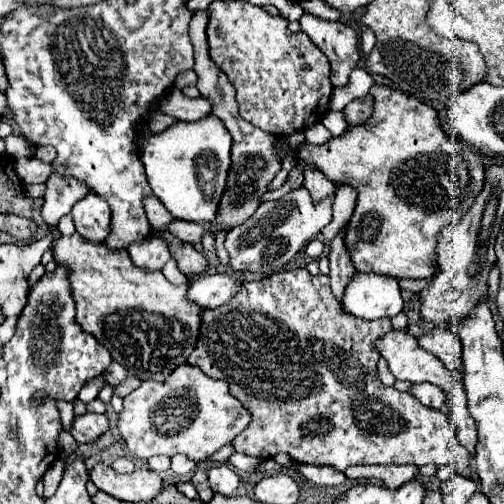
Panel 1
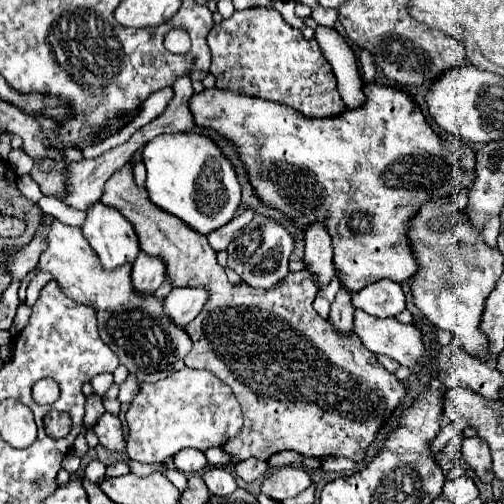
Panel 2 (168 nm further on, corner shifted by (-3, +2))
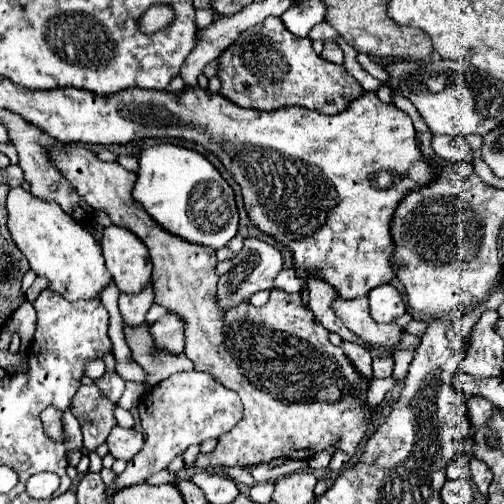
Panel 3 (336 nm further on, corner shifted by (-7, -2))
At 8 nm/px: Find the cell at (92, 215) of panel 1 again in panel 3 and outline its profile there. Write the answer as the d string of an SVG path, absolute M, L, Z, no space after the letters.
M111 224L103 230L101 248L107 272L121 292L135 294L151 280L149 252L135 234Z

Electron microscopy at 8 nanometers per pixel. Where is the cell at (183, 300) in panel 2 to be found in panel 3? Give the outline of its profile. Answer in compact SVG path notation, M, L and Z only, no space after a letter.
M169 312L151 324L151 334L155 344L171 354L183 352L183 320L179 316L171 316Z

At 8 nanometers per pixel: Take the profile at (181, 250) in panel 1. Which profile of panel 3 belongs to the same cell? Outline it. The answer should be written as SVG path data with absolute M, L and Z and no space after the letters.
M79 146L57 150L51 158L89 206L107 212L113 224L141 238L153 260L155 302L185 320L185 354L193 360L195 370L209 372L243 400L243 420L219 438L211 454L199 454L197 468L251 468L273 458L307 460L333 446L347 456L357 454L357 446L377 412L377 408L367 406L369 380L351 366L339 346L329 342L327 328L315 320L299 292L289 294L275 288L271 290L269 302L261 308L239 304L231 310L221 310L217 296L213 296L219 280L215 250L187 244L171 236L171 232L163 232L131 200L131 188L135 188L133 172L117 162L101 162L93 152Z

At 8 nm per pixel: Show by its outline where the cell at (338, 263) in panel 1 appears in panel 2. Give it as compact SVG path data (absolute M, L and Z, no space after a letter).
M341 288L337 292L335 302L331 304L331 312L329 312L331 326L341 334L353 334L353 312L355 308L351 304L351 292Z

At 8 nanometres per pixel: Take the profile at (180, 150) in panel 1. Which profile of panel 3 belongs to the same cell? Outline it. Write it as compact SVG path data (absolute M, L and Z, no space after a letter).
M169 142L149 146L143 150L143 154L139 154L139 174L137 174L133 198L141 202L147 214L171 234L181 236L183 240L193 244L211 246L213 250L223 248L237 234L239 228L239 212L237 212L233 188L223 180L219 170L203 154Z

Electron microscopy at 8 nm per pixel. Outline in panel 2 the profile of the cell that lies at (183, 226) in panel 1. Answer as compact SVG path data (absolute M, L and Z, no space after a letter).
M231 220L231 224L225 224L223 228L219 228L219 232L211 232L211 236L207 236L207 240L216 252L226 251L233 238L233 232L237 232L241 226L243 224L239 224L239 220Z

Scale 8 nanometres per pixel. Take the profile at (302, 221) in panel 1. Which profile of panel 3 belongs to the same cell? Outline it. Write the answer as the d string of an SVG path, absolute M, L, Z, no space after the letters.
M247 238L243 242L243 248L239 254L233 256L233 266L229 272L225 272L221 278L219 278L219 290L217 290L217 296L219 296L219 306L223 304L223 310L229 310L241 302L249 302L249 296L253 292L259 292L259 290L273 290L273 282L277 278L277 274L283 270L283 256L281 252L259 240L259 238Z

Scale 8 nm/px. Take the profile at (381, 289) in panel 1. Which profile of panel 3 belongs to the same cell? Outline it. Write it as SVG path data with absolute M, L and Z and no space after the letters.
M381 284L369 292L371 316L377 322L395 322L405 314L405 302L393 284Z

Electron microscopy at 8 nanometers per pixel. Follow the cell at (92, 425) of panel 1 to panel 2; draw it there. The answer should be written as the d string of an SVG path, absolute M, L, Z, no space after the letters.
M105 412L99 418L99 424L95 424L95 434L101 442L111 452L123 452L125 450L125 434L123 434L123 424L117 416Z

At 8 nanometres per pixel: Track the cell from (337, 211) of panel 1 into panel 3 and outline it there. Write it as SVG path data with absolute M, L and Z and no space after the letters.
M294 268L281 270L274 282L274 288L289 293L300 292L304 285L305 282L296 277Z

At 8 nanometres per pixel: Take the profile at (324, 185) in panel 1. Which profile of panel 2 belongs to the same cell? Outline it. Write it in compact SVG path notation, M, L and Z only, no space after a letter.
M313 224L305 232L305 268L315 276L315 284L319 290L323 290L335 276L333 268L333 248L331 238L323 224Z

